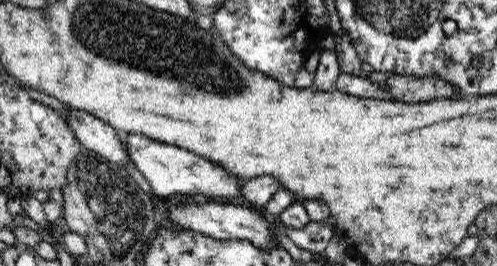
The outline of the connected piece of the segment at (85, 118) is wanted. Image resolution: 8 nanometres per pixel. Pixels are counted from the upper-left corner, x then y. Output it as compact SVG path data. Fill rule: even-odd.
M71 109L71 115L64 122L68 123L69 130L85 148L120 167L130 162L122 134L111 124L96 118L90 112Z

